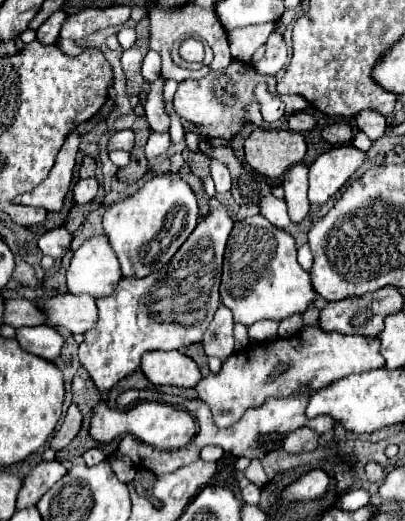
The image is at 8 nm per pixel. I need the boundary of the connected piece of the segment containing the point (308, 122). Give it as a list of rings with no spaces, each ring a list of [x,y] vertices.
[[[298,112],[288,118],[288,127],[294,132],[306,132],[314,128],[314,118],[306,112]]]

